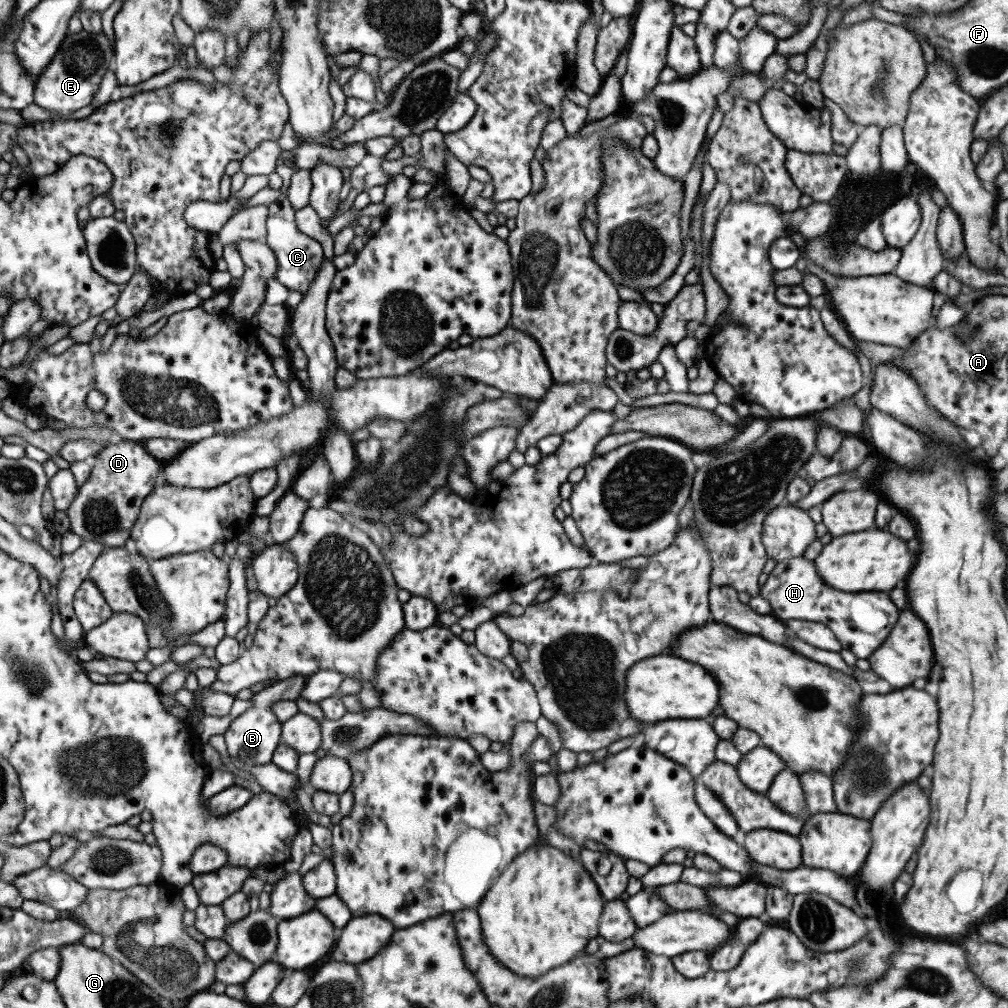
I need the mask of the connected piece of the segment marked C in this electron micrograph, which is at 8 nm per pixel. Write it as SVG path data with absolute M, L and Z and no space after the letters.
M280 161L275 166L275 173L281 178L283 184L278 188L280 193L277 199L267 207L267 216L265 219L266 233L263 242L271 249L273 256L276 258L277 271L275 271L274 278L277 282L285 286L287 290L297 290L297 292L303 294L309 289L315 273L319 269L319 263L321 263L323 253L319 242L297 229L294 221L295 210L293 210L291 203L286 197L286 190L288 189L287 182L289 181L289 178L284 176L286 170L285 162Z

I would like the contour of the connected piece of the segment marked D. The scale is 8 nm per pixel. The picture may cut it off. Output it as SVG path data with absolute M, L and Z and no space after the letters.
M115 438L94 457L87 479L65 511L70 531L103 547L124 547L141 504L158 481L161 462L149 456L142 442Z

